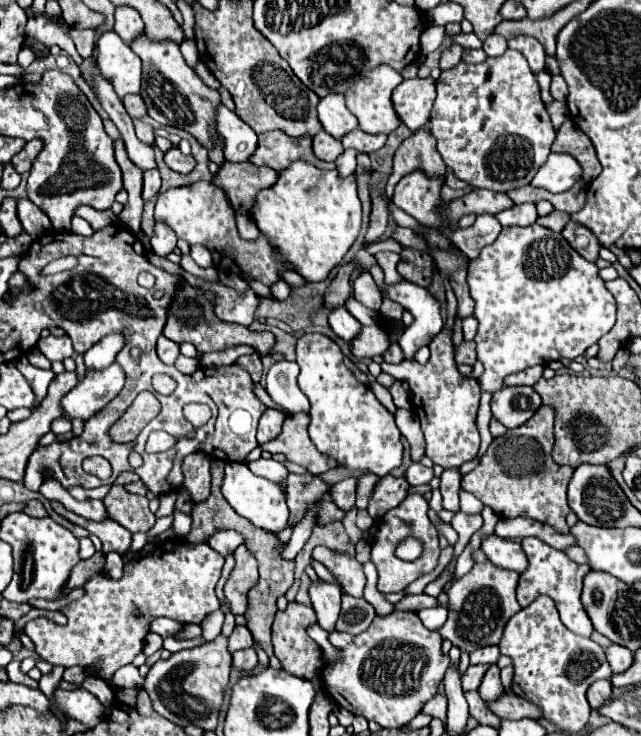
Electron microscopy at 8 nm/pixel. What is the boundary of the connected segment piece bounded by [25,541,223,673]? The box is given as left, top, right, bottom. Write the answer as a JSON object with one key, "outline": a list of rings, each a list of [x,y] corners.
{"outline":[[[159,543],[151,557],[141,557],[135,565],[125,565],[119,581],[107,575],[91,577],[85,583],[85,595],[61,609],[67,615],[67,625],[37,617],[25,625],[25,635],[33,639],[39,657],[51,665],[73,667],[101,661],[101,673],[115,673],[115,669],[131,663],[141,653],[153,617],[201,623],[209,613],[217,611],[215,585],[221,567],[223,557],[207,543]]]}

